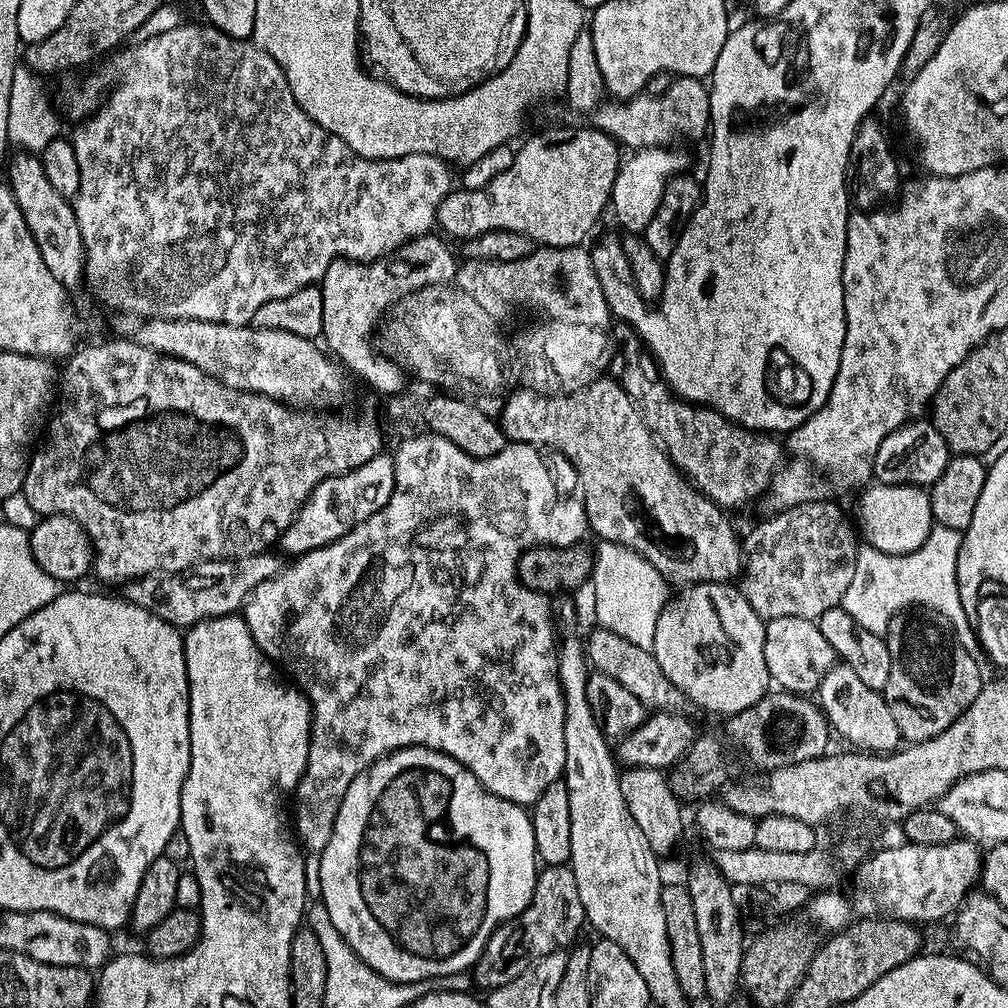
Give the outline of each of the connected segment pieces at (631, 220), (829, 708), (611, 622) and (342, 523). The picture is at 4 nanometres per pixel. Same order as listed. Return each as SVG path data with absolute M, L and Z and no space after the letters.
M676 146L641 148L629 156L632 157L629 160L627 157L621 163L614 178L610 212L616 215L616 220L625 228L625 233L640 234L650 222L650 218L654 218L654 210L658 210L658 202L662 202L662 190L666 182L687 169L684 167L688 164L688 156L684 152L679 152Z
M842 662L832 665L832 669L822 678L818 689L818 703L828 719L831 731L844 740L849 740L856 750L887 754L901 747L902 737L898 722L890 715L890 706L886 706L883 695L870 690L858 679L858 674Z
M600 540L597 545L590 577L590 589L596 599L595 623L601 628L614 630L614 634L622 634L622 638L626 638L626 642L634 642L634 646L650 650L654 646L658 614L662 614L670 599L668 581L634 550L609 540Z
M388 454L370 458L370 462L341 476L326 478L318 482L310 498L306 498L306 502L301 506L294 523L280 537L279 547L284 547L289 552L289 557L297 558L305 552L326 547L335 540L340 540L390 502L394 484L395 462Z

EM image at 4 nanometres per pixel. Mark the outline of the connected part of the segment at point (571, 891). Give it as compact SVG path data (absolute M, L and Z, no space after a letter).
M568 864L541 867L528 905L512 920L498 925L490 934L482 954L472 965L475 987L491 990L506 986L506 982L514 982L514 978L518 978L518 974L522 974L534 962L546 958L551 952L567 949L585 924L582 898L578 898L578 882L574 882L571 867Z

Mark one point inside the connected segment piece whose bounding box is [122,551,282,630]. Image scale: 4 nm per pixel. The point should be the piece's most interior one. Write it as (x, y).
(212, 588)

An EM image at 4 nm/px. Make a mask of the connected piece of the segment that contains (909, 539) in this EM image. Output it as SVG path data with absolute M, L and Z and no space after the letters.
M878 482L865 487L861 494L854 518L861 539L869 547L891 556L912 553L921 548L922 542L926 540L934 527L929 496L925 489L917 485Z

